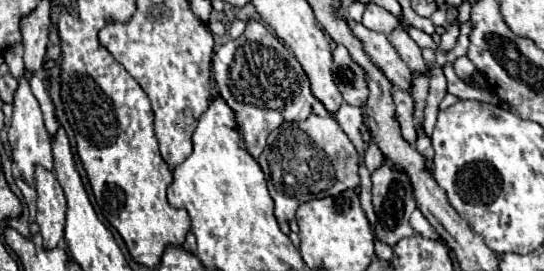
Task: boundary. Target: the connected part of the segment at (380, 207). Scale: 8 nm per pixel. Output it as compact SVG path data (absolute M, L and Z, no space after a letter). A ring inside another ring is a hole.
M383 163L373 175L373 207L375 207L375 215L377 215L377 223L375 223L375 237L381 239L387 245L395 245L399 239L403 237L411 237L415 231L409 225L409 215L415 211L415 199L413 199L413 191L411 191L411 183L407 179L405 173L397 173L393 171L387 163Z

